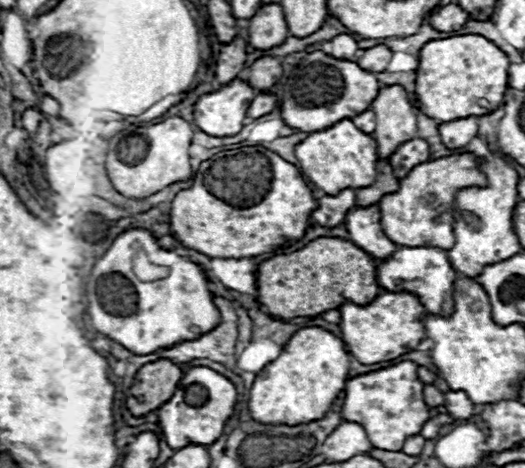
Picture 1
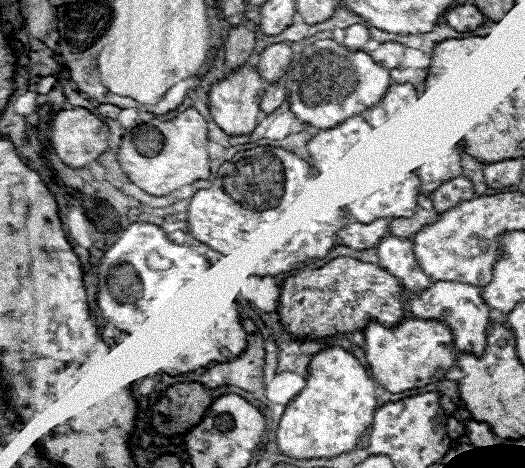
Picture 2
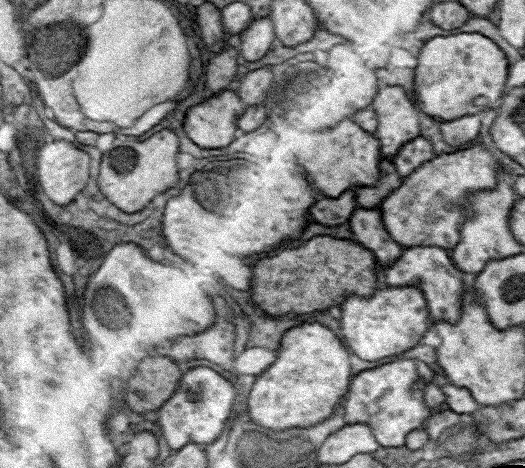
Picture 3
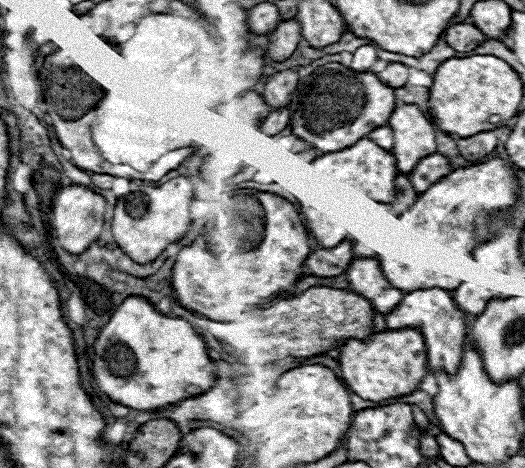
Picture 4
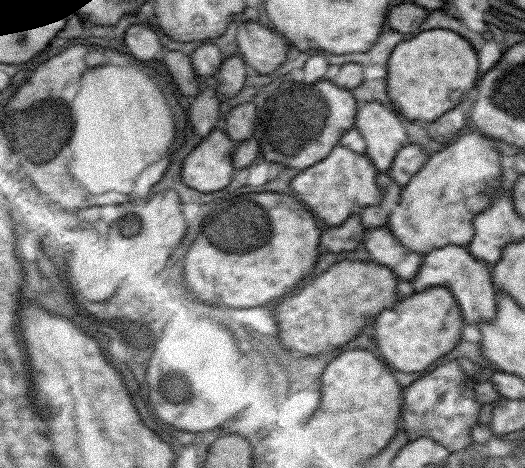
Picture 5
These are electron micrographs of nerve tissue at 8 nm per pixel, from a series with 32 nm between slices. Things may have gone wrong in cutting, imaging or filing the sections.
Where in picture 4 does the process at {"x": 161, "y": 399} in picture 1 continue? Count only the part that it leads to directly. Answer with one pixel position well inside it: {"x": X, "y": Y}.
{"x": 158, "y": 442}

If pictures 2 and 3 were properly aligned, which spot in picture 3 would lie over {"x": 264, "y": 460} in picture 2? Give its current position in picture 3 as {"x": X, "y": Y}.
{"x": 238, "y": 429}

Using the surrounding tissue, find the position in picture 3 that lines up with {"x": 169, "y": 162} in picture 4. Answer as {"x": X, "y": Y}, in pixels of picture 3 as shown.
{"x": 153, "y": 117}

